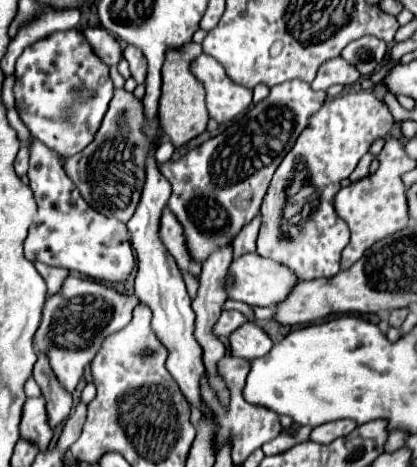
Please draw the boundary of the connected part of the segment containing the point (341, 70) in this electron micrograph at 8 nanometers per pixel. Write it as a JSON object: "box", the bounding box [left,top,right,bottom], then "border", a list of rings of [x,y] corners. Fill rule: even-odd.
{"box":[311,57,361,91],"border":[[[337,57],[337,59],[325,61],[319,67],[319,73],[317,73],[315,81],[311,83],[311,87],[315,87],[315,91],[327,91],[331,85],[353,85],[359,79],[361,79],[359,71],[355,71],[355,67],[351,67],[351,63]]]}

